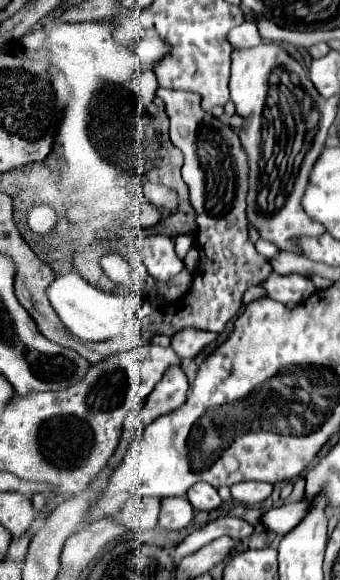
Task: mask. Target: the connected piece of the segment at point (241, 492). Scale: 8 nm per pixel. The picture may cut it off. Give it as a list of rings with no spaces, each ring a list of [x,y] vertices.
[[[245,481],[245,483],[237,483],[231,487],[231,497],[239,503],[247,503],[247,505],[255,505],[263,499],[267,499],[273,491],[273,485],[269,483],[257,483],[257,481]]]

